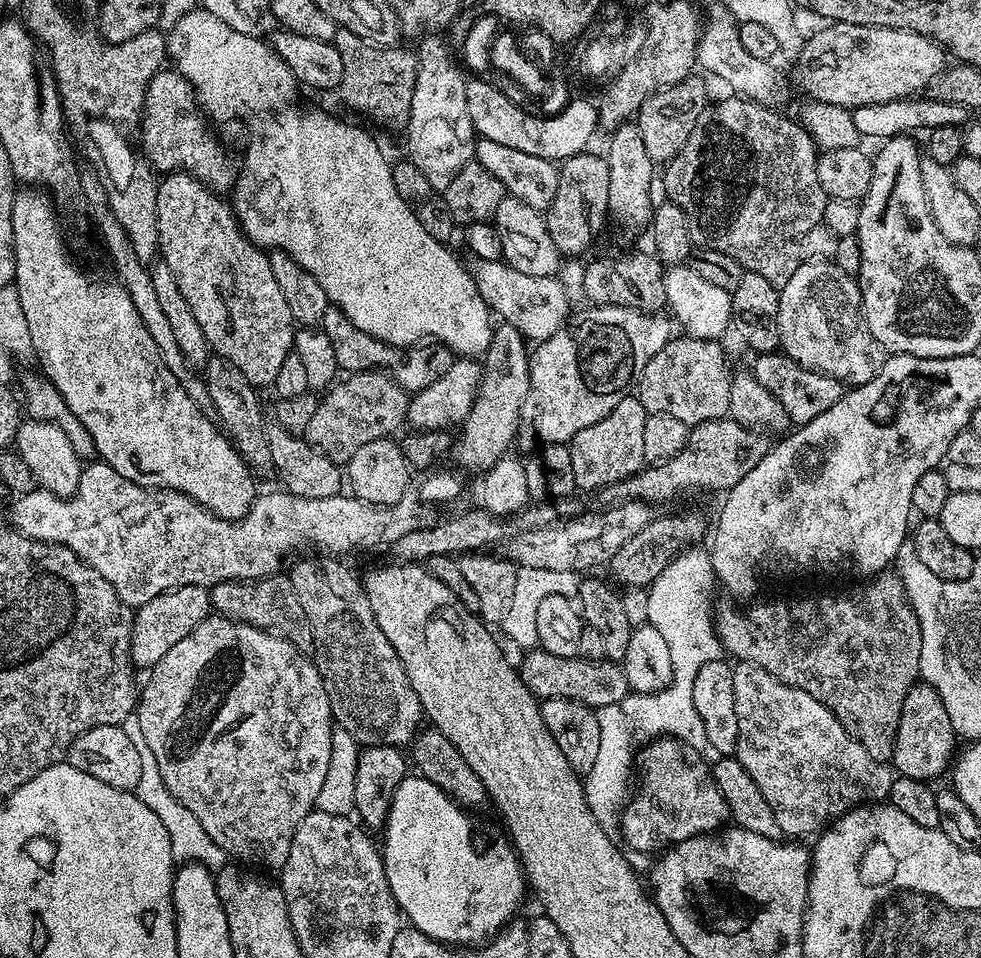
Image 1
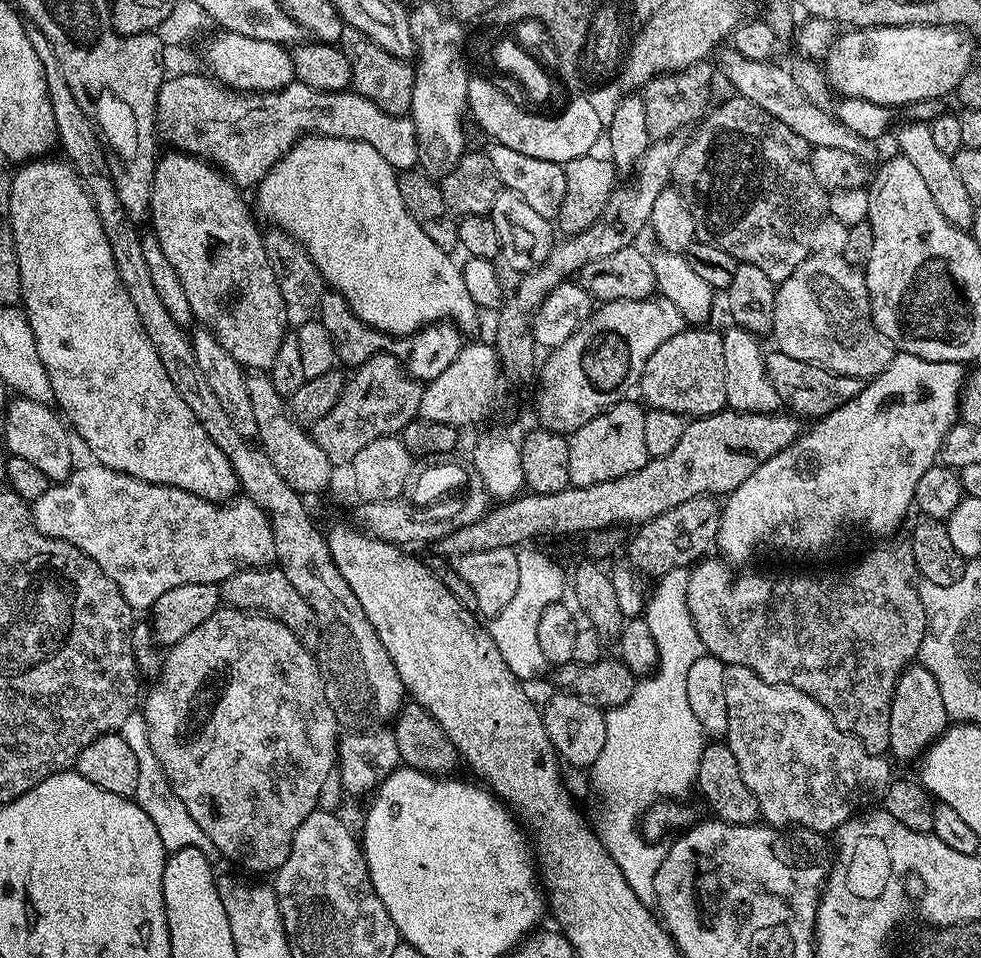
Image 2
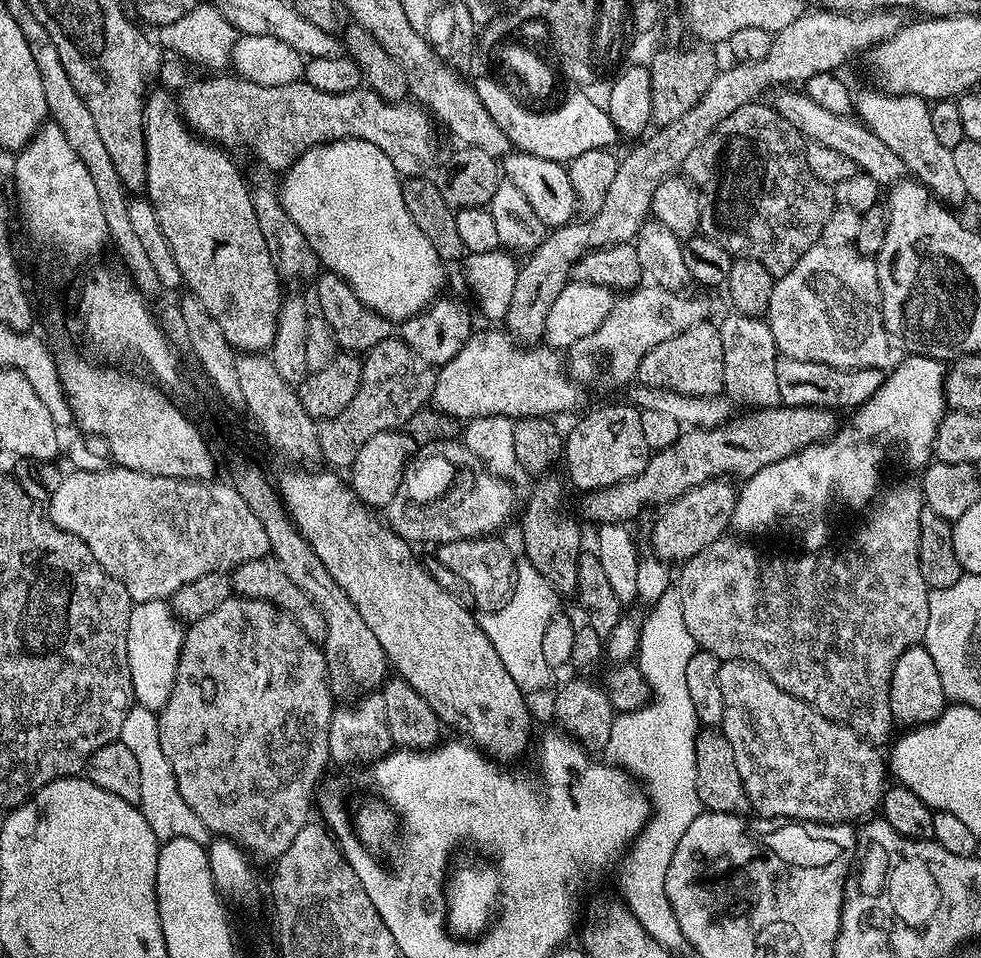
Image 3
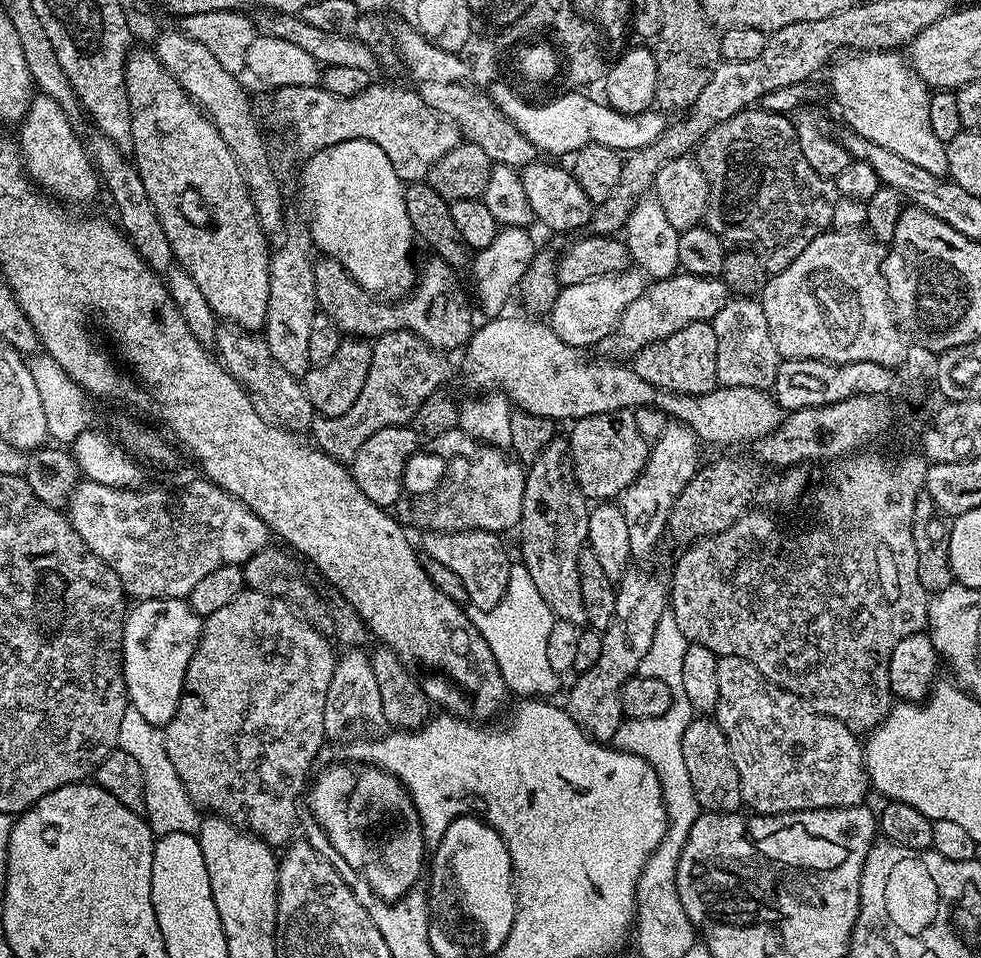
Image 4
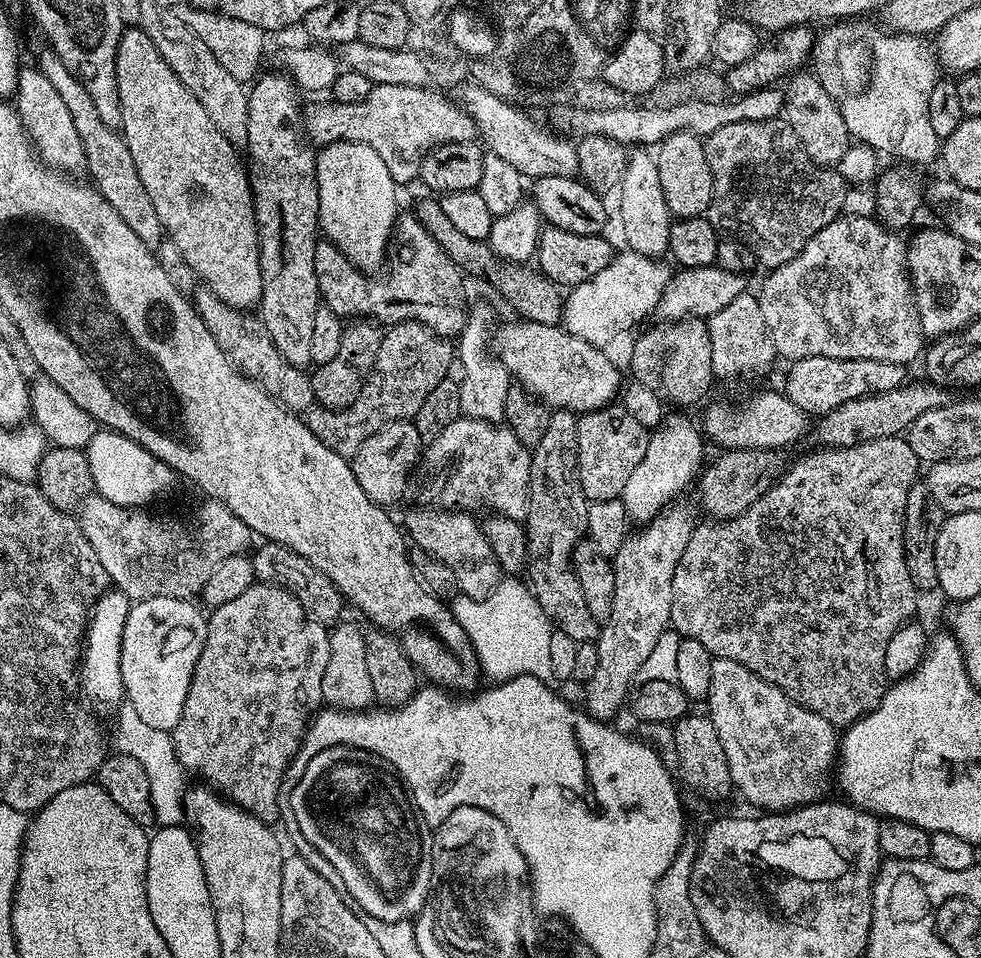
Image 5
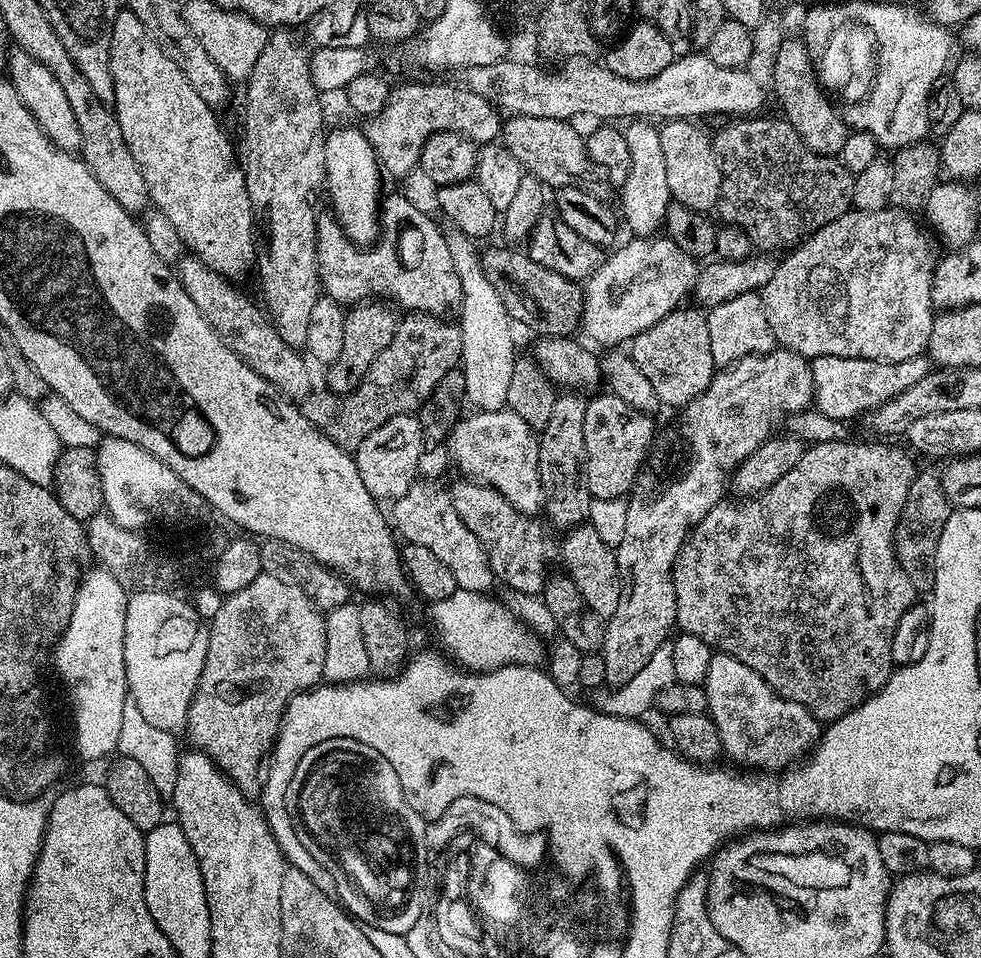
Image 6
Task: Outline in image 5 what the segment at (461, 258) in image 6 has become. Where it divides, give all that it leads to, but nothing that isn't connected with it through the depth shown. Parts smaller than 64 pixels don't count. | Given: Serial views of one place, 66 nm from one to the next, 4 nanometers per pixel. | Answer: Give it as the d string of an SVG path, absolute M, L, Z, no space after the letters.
M473 303L468 313L466 326L458 337L458 364L459 367L460 364L464 367L464 376L459 377L460 410L471 420L503 421L506 394L514 387L514 381L508 375L506 366L501 362L499 356L490 351L490 341L493 336L491 310L484 304Z

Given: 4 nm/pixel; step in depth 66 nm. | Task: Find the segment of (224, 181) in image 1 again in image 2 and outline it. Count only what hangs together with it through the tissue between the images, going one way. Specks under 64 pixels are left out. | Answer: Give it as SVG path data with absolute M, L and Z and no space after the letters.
M184 72L181 76L169 75L162 82L162 86L158 90L158 98L156 99L156 132L159 139L164 140L175 151L186 152L189 156L196 156L199 160L207 160L208 163L216 165L237 188L241 190L255 189L259 184L261 178L268 173L270 169L278 163L281 158L289 152L305 136L333 136L339 140L361 140L370 146L374 146L374 150L378 150L378 154L382 154L382 158L386 158L386 162L391 168L397 170L412 170L417 167L420 159L418 152L418 138L414 130L414 122L407 115L395 116L394 114L386 114L386 110L382 110L378 106L374 106L374 102L370 102L370 98L362 98L362 94L358 94L354 90L345 90L342 92L323 92L322 90L314 90L310 86L293 82L286 85L284 88L279 88L277 92L238 92L234 88L228 88L225 84L220 83L219 80L213 78L211 75L203 74L199 76L196 72Z

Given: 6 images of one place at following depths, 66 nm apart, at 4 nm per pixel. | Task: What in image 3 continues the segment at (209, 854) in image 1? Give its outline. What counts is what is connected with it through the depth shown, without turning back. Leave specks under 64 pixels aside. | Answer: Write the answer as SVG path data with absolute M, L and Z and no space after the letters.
M134 706L130 714L126 714L126 722L122 722L119 743L131 750L138 762L138 774L142 782L142 798L139 802L140 813L150 822L150 830L154 830L157 840L173 840L174 838L190 838L190 842L207 845L210 833L207 826L186 806L186 798L178 794L178 782L174 778L174 770L170 770L170 762L166 762L166 754L162 754L162 746L158 742L157 713Z

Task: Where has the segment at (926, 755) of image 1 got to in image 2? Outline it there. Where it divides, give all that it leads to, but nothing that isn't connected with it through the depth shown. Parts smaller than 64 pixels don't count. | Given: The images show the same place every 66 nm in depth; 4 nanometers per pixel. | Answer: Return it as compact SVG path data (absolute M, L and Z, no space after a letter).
M919 662L909 664L898 678L892 699L888 752L900 760L919 761L922 754L928 751L929 744L937 740L948 727L950 721L946 705L942 702L942 690L938 690L938 682L934 682L934 674L930 674L930 670L926 670Z

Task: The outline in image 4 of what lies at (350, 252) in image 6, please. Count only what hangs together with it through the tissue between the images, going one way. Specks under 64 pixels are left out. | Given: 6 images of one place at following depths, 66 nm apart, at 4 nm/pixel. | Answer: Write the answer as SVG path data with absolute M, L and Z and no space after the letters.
M320 258L313 263L316 307L327 314L348 338L375 338L394 330L410 330L418 334L431 348L463 349L474 331L472 308L460 285L457 269L435 258L418 268L418 279L411 293L395 302L377 298L367 292L336 260Z

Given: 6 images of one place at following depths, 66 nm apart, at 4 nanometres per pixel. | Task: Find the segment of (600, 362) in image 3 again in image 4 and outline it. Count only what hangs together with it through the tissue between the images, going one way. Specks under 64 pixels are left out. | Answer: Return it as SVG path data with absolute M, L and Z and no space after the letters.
M677 274L669 280L649 283L644 292L622 314L616 331L610 337L610 345L620 356L635 357L646 346L670 338L682 326L690 326L699 320L712 321L730 299L723 279L715 276L690 276Z

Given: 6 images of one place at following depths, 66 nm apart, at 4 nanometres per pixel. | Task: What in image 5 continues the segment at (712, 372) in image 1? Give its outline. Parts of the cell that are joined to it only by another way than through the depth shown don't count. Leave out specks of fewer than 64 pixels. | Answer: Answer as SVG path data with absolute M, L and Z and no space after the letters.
M689 318L664 322L659 326L661 328L642 333L632 348L635 383L650 386L650 390L669 405L696 404L714 385L708 325L703 319Z

